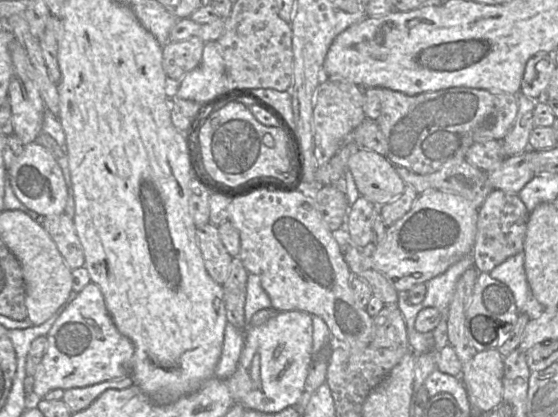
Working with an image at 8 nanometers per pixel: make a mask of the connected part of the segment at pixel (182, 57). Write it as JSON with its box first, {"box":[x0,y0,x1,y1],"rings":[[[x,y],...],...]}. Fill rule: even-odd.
{"box":[163,37,205,80],"rings":[[[197,37],[163,46],[163,69],[168,78],[180,80],[196,68],[202,59],[205,42]]]}

